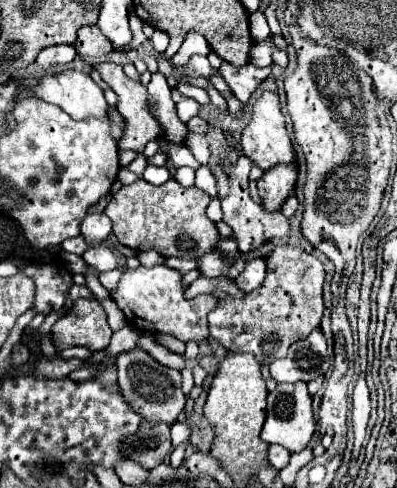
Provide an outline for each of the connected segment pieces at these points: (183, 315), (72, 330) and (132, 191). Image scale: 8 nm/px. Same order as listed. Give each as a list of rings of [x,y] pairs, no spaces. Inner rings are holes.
[[[138,266],[136,270],[126,270],[118,288],[112,290],[112,300],[118,304],[118,308],[126,314],[128,324],[140,332],[150,334],[172,334],[174,338],[188,342],[208,342],[208,312],[212,312],[218,306],[218,298],[212,294],[200,294],[196,298],[186,298],[186,286],[182,282],[182,276],[178,270],[168,266],[152,266],[144,268]]]
[[[76,300],[62,320],[64,322],[58,320],[52,326],[52,338],[58,350],[64,350],[68,346],[104,350],[110,344],[112,330],[108,326],[102,304],[96,300]]]
[[[138,178],[130,186],[122,186],[106,206],[106,214],[114,224],[114,234],[120,244],[130,246],[132,250],[156,250],[158,254],[194,258],[200,260],[204,254],[216,250],[218,230],[216,224],[206,216],[206,206],[210,196],[196,188],[184,188],[174,178],[160,186],[152,186],[146,180]]]

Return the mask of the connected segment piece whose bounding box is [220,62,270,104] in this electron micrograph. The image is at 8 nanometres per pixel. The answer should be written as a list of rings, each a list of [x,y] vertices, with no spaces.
[[[222,62],[222,66],[220,66],[220,76],[228,82],[230,90],[244,104],[250,100],[250,96],[260,86],[260,82],[268,78],[268,74],[270,74],[270,66],[258,68],[258,66],[248,64],[248,66],[242,66],[242,68],[236,68],[228,62]]]

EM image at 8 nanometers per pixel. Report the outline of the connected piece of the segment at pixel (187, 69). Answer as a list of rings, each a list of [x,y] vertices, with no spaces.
[[[192,56],[192,60],[188,62],[188,66],[182,66],[182,68],[174,68],[178,74],[186,74],[186,76],[192,76],[192,78],[198,78],[198,76],[206,76],[210,78],[212,74],[212,68],[210,68],[210,62],[206,56]]]

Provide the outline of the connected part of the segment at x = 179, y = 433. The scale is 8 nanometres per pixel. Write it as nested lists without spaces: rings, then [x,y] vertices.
[[[176,422],[176,424],[172,424],[172,446],[176,448],[176,446],[180,446],[186,438],[188,438],[188,422]]]

